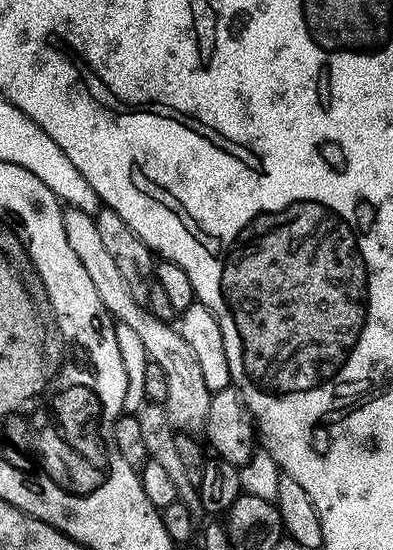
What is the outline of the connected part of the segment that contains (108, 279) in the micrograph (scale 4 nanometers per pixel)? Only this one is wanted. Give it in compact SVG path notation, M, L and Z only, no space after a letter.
M68 207L63 212L66 241L70 241L70 249L74 249L78 261L82 261L82 269L86 269L90 281L94 284L94 290L98 292L98 298L102 300L102 305L106 305L113 320L121 328L129 327L136 334L141 349L148 354L147 358L162 367L169 393L166 410L184 426L181 428L192 429L188 427L200 427L204 422L207 424L212 418L214 392L206 389L206 380L202 378L198 360L194 358L190 345L182 341L179 330L172 323L158 321L158 317L151 315L147 306L130 293L118 264L110 257L109 251L100 239L95 218L88 214L89 212L82 207Z

